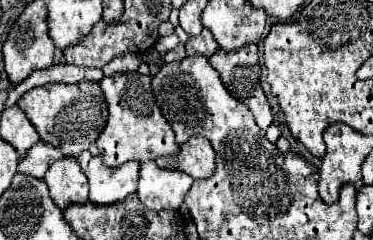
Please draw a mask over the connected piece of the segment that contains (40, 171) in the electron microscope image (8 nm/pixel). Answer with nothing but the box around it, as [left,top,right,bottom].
[17,141,65,179]

